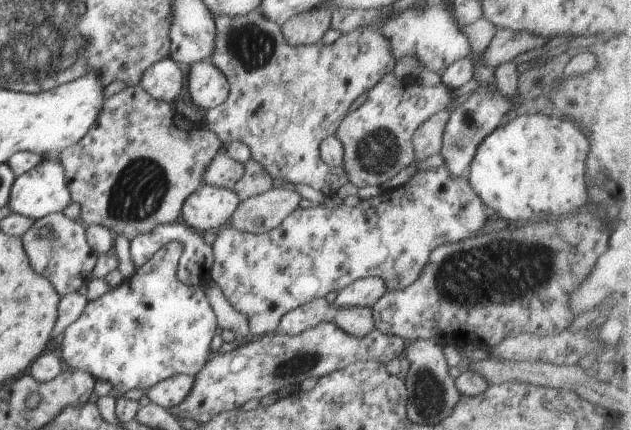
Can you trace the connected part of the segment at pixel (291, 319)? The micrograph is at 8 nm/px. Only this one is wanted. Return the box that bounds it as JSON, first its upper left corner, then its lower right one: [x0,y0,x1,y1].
[278,298,329,336]

